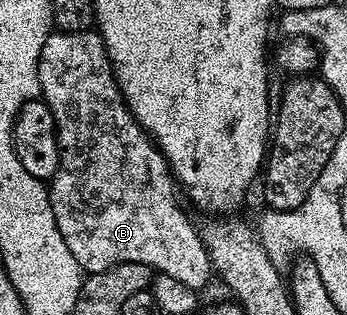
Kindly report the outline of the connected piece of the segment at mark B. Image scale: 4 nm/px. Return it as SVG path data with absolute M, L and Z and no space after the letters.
M96 29L50 33L41 49L37 75L41 98L51 108L51 116L55 120L61 157L59 168L47 186L51 212L55 212L55 224L63 240L67 240L67 248L71 248L71 256L79 260L82 271L90 275L128 262L147 264L150 271L175 276L175 280L187 284L187 288L204 291L215 271L200 229L195 222L193 226L192 220L177 203L179 190L161 149L135 120L125 103L100 33Z

